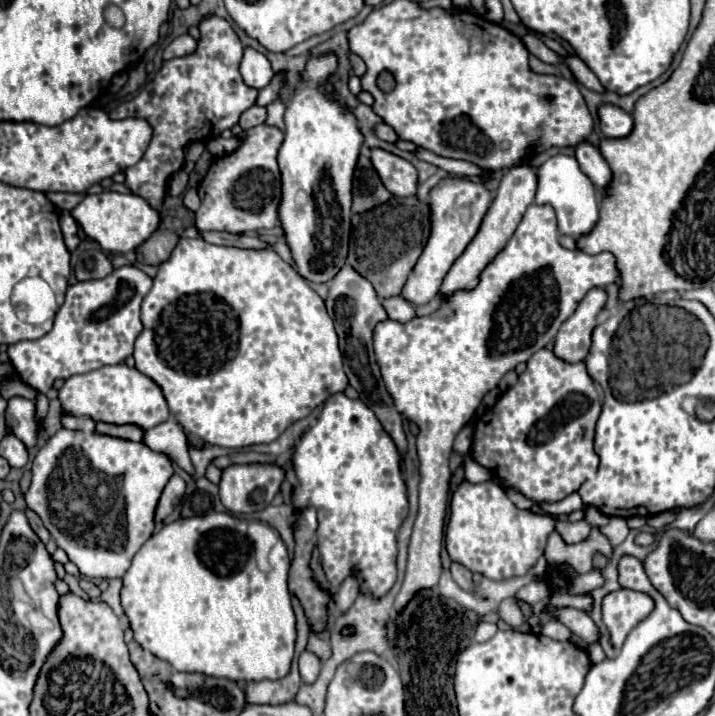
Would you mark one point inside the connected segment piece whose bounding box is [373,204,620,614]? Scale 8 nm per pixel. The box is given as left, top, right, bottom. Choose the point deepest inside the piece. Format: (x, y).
(438, 367)

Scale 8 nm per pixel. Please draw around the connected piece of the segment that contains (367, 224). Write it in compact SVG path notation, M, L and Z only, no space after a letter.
M391 198L369 212L355 214L351 226L347 262L373 284L379 298L399 296L429 236L429 206L419 200L409 202L409 198Z

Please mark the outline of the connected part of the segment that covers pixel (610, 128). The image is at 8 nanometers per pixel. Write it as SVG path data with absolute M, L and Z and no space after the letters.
M603 104L599 108L599 118L601 118L601 130L607 138L625 138L633 130L633 116L629 116L625 110Z

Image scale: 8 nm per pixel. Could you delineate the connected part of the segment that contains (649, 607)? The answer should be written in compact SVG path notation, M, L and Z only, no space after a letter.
M617 590L605 596L603 600L603 622L611 632L611 642L615 648L621 648L627 634L645 620L655 608L655 602L649 594L637 590Z

